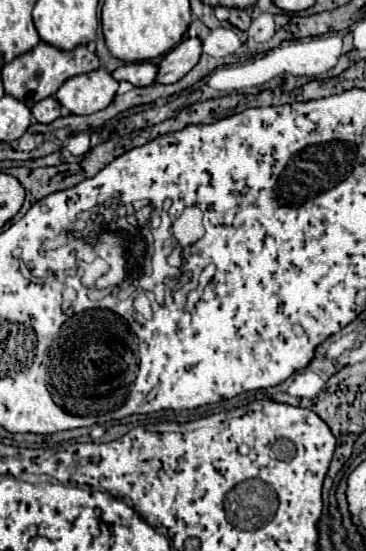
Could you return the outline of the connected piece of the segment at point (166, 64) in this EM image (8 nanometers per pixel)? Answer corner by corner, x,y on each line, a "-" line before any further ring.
197,37
181,41
181,45
171,49
161,59
155,83
159,83
159,85
177,83
179,79
183,79
197,65
199,57
201,57
201,41

